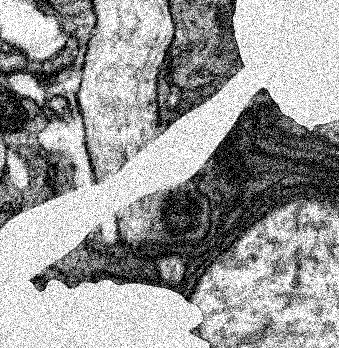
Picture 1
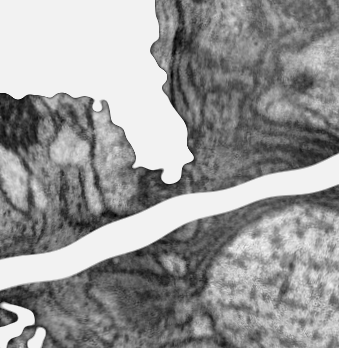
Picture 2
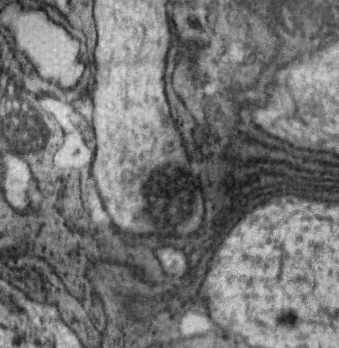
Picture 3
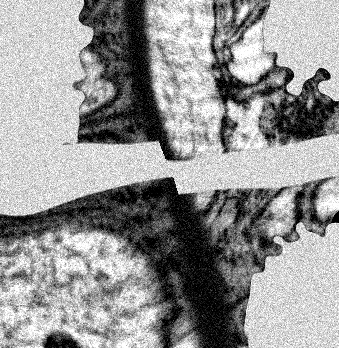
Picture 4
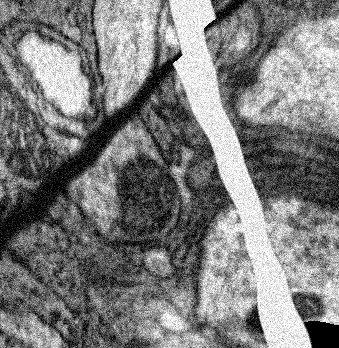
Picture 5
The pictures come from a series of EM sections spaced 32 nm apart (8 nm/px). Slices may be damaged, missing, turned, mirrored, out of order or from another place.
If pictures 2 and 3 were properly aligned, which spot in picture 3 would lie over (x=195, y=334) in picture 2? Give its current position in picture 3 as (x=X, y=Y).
(x=186, y=332)

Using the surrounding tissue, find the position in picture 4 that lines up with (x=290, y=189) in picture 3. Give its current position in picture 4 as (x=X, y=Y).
(x=67, y=215)

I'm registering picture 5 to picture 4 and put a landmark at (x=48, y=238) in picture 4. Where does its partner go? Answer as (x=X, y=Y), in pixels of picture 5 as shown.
(x=310, y=210)

